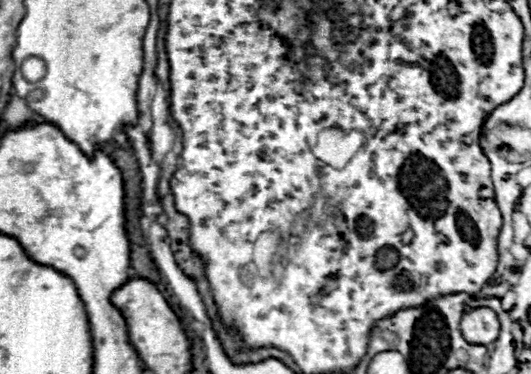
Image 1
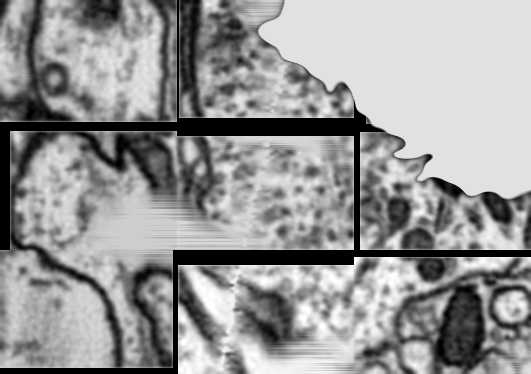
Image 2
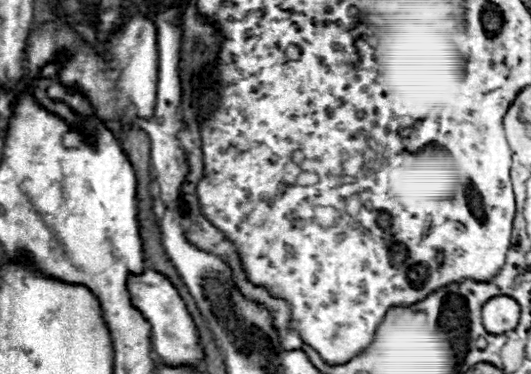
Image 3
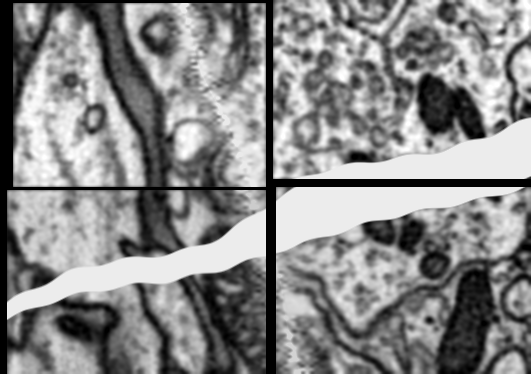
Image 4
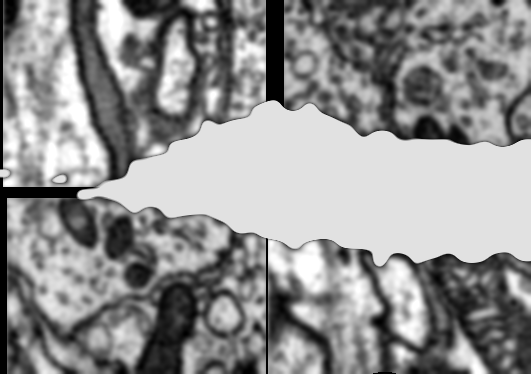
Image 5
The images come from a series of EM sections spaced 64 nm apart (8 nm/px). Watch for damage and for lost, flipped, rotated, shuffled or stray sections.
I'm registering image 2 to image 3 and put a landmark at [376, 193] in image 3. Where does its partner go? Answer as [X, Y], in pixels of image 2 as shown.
[391, 181]

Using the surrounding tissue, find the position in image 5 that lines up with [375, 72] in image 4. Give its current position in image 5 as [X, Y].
[373, 113]

